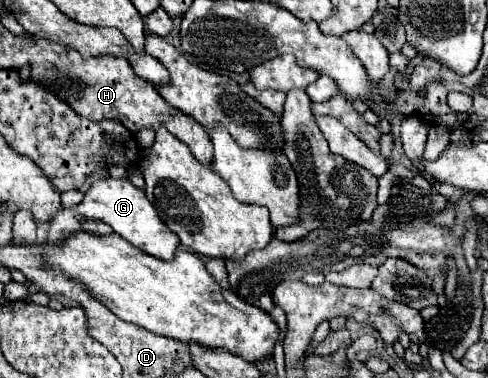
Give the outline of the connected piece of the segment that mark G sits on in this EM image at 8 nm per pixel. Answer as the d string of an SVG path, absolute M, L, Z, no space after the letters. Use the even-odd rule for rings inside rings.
M106 177L106 179L98 179L90 185L90 189L84 193L84 201L74 209L74 211L58 211L56 219L50 225L48 231L48 241L60 241L66 235L74 233L80 229L80 221L82 219L98 219L108 223L114 233L118 233L120 237L124 237L130 245L134 245L136 249L158 257L158 259L172 259L176 247L180 245L178 237L164 225L164 221L158 217L156 209L150 205L150 201L146 199L146 193L138 187L134 187L130 183L130 179L114 179L114 177Z

